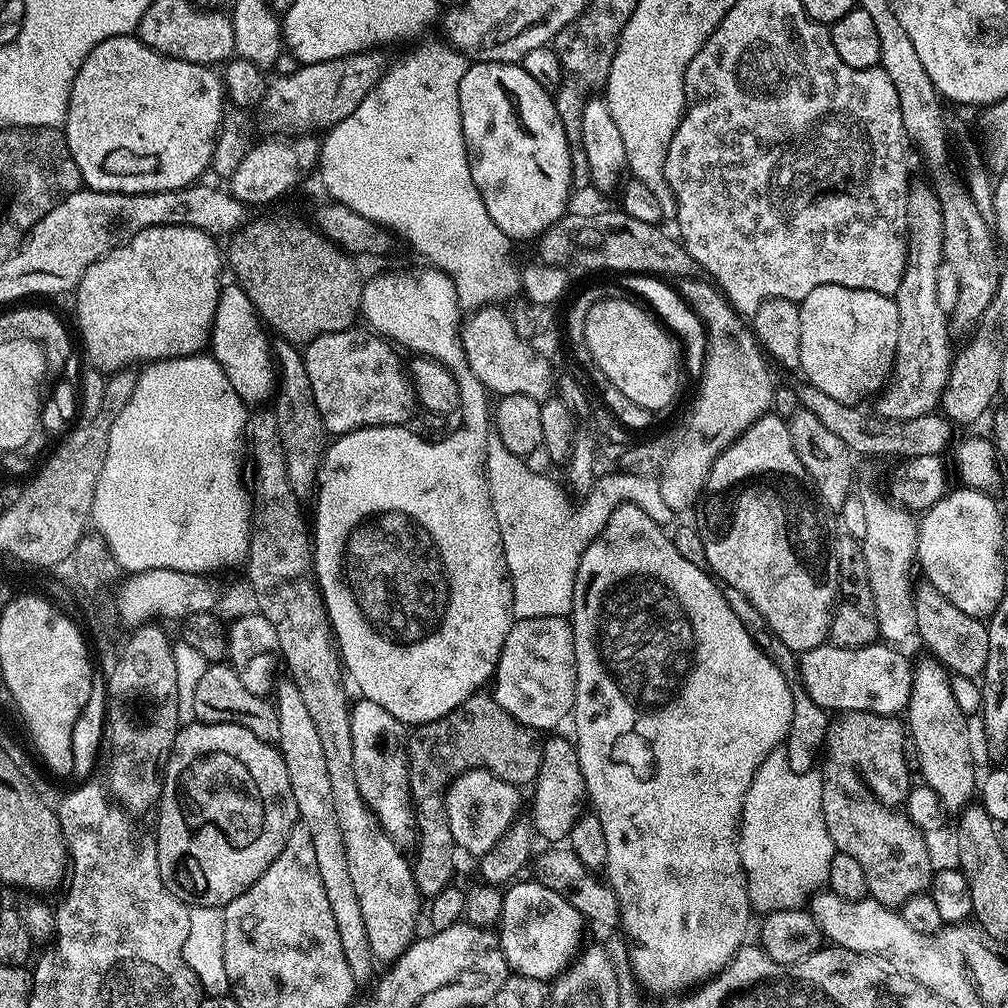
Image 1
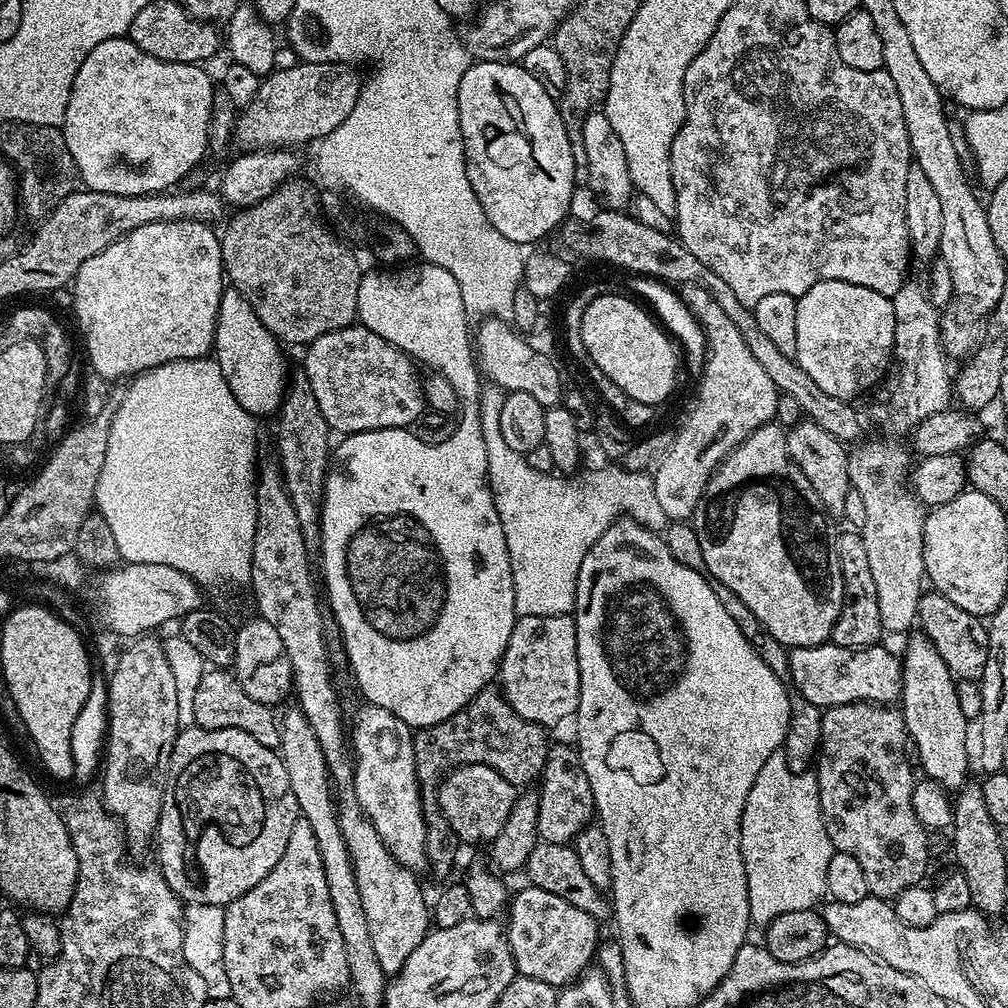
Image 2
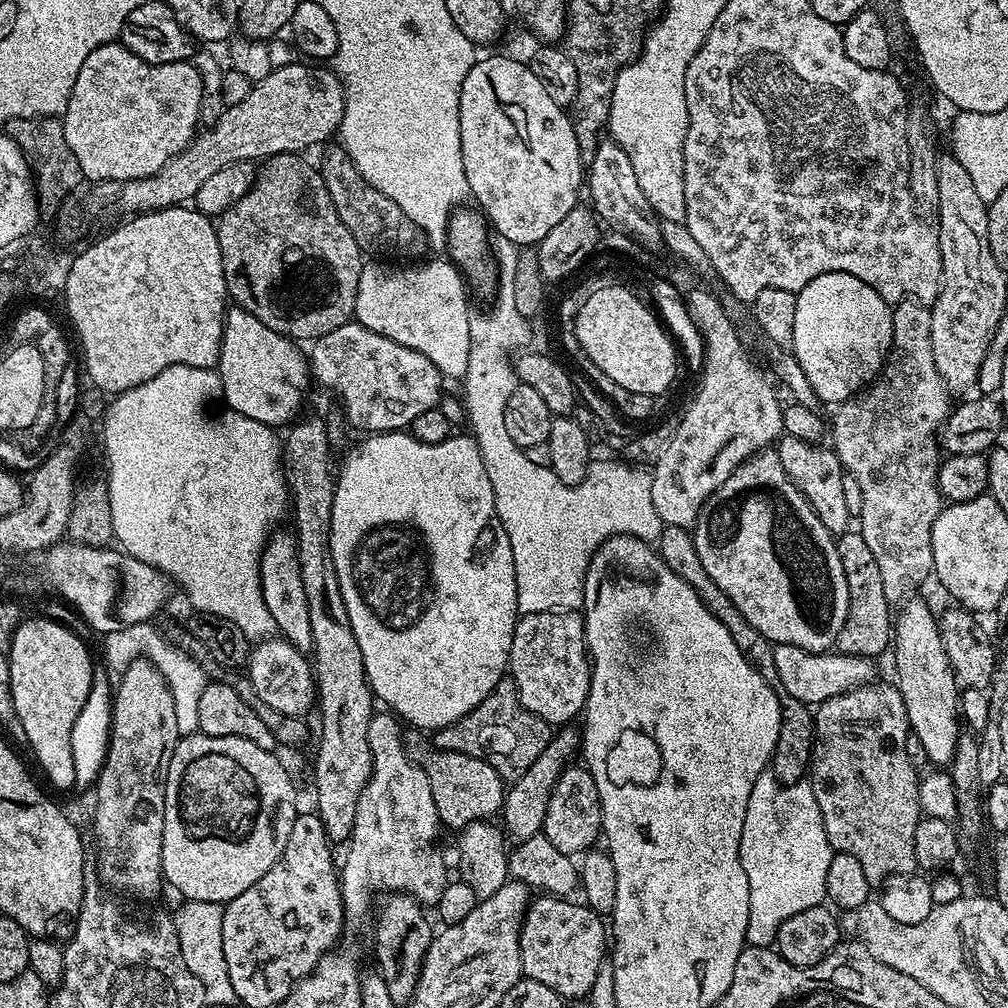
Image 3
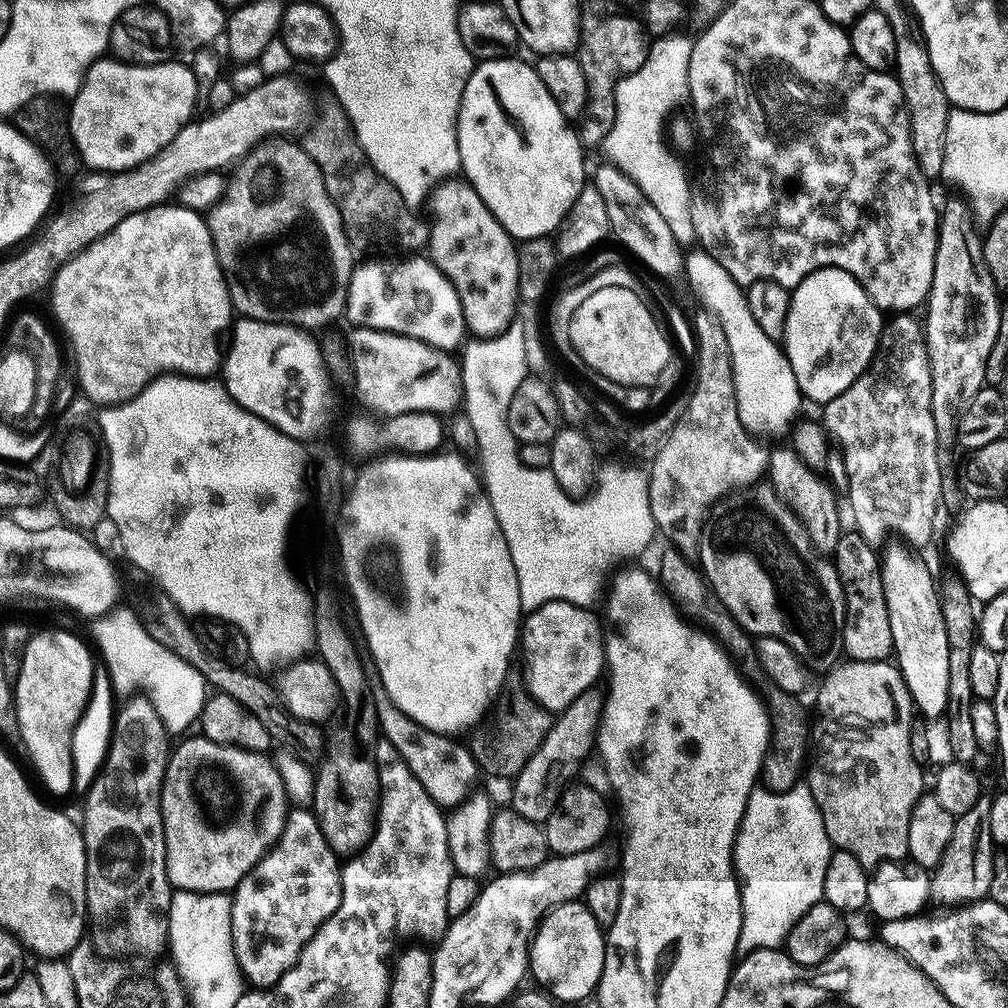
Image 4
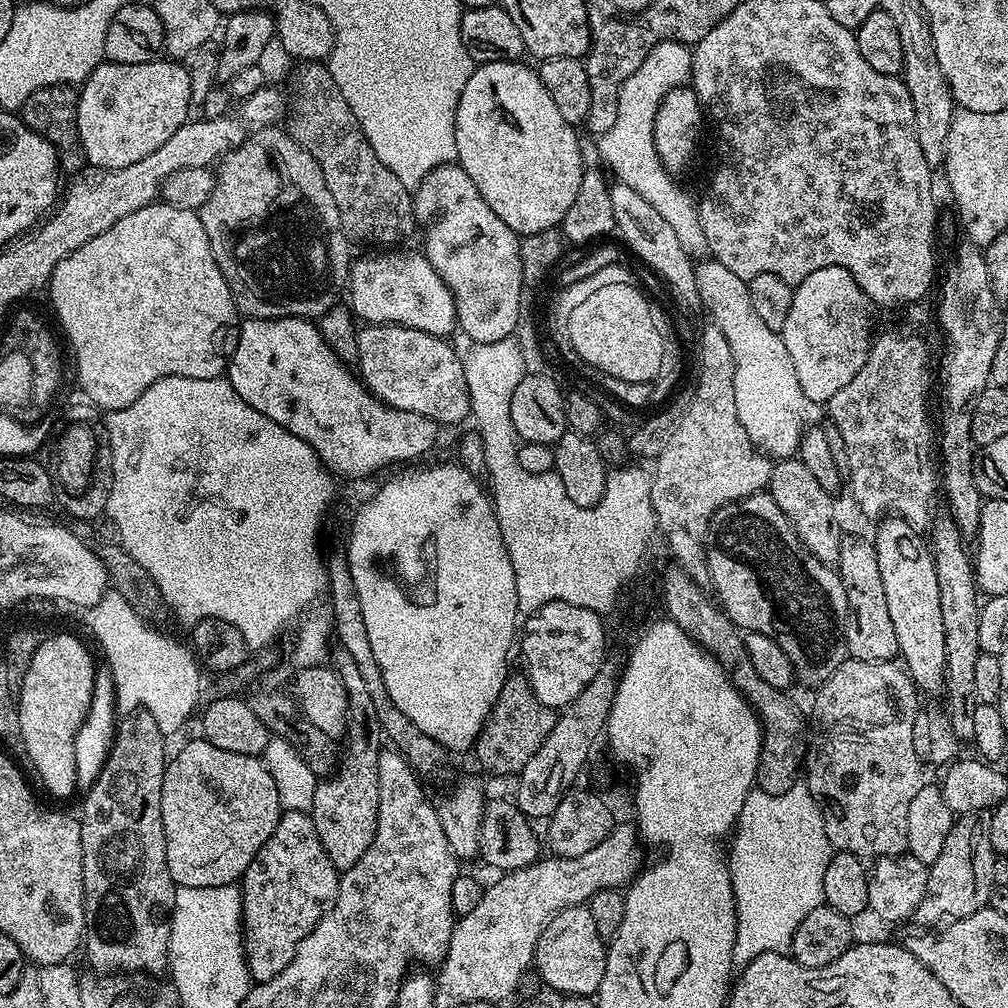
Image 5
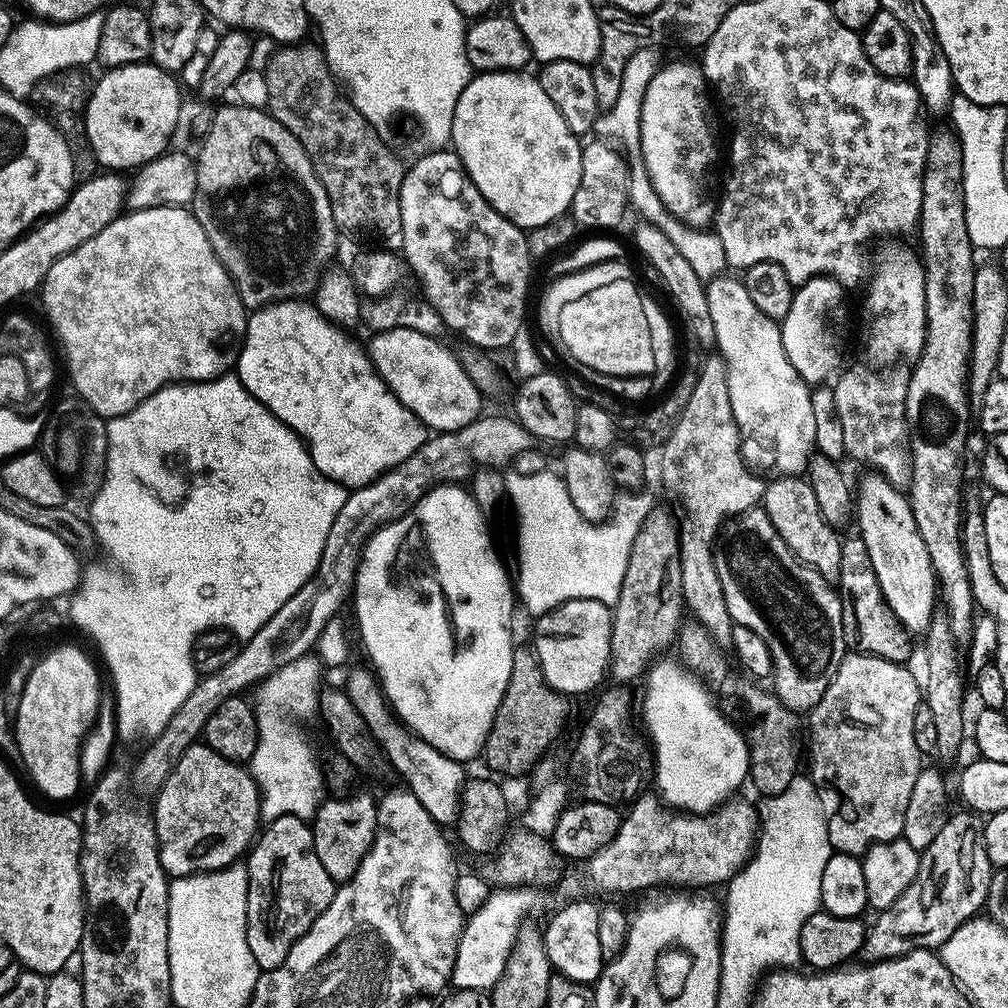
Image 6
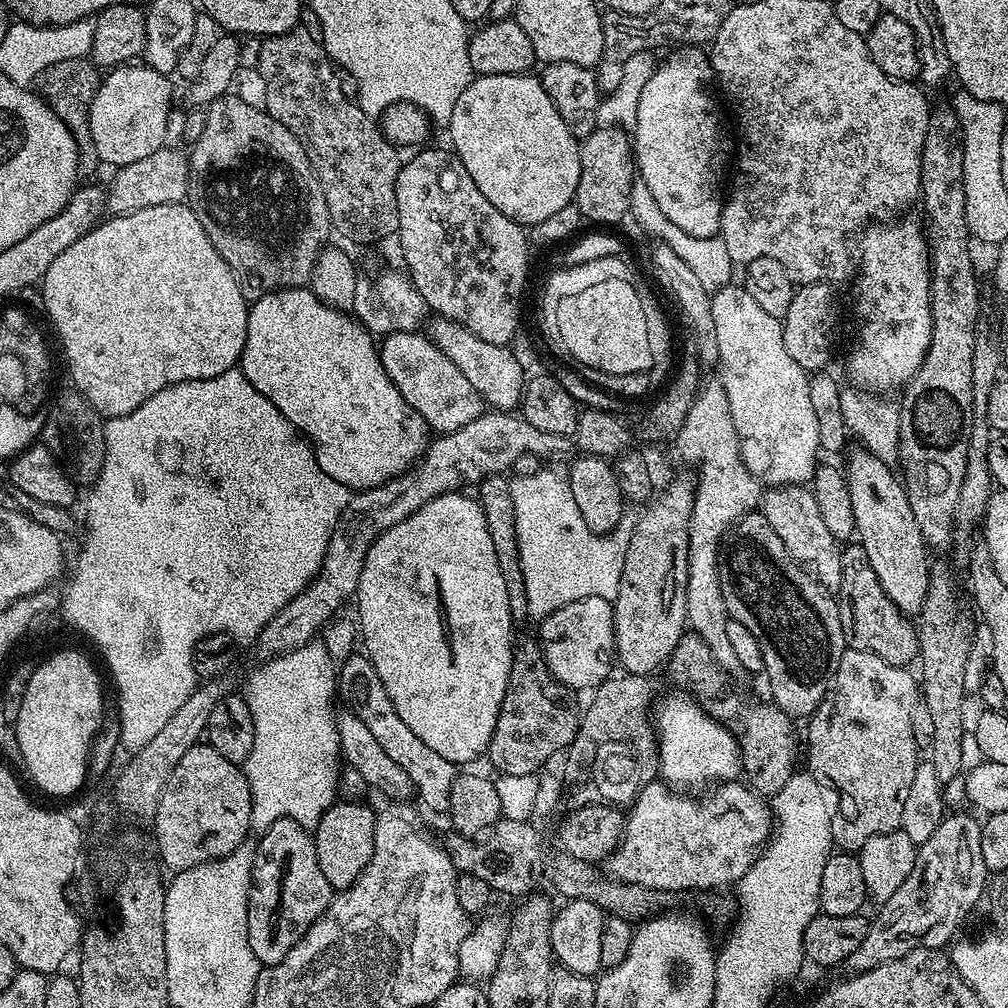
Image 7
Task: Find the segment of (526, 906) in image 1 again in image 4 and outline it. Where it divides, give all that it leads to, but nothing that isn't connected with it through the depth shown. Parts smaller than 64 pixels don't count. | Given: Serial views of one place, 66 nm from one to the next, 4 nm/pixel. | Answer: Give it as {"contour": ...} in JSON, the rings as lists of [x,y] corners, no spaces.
{"contour":[[[569,902],[551,908],[540,921],[528,950],[528,970],[531,979],[536,979],[541,989],[553,1000],[572,1004],[575,1000],[587,1001],[597,991],[604,969],[605,929],[590,914],[590,910],[582,902]]]}

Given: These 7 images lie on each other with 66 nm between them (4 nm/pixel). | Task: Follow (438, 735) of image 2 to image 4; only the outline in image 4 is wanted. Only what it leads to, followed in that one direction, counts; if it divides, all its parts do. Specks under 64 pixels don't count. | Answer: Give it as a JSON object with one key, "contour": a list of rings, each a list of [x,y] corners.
{"contour":[[[510,674],[505,680],[500,695],[496,697],[490,709],[490,719],[481,723],[471,733],[473,736],[470,749],[481,773],[489,772],[492,776],[508,776],[507,778],[516,777],[522,770],[522,766],[530,762],[530,754],[534,754],[534,750],[542,746],[552,725],[553,713],[547,712],[536,703],[528,695],[523,681],[521,679],[519,681],[515,676]]]}

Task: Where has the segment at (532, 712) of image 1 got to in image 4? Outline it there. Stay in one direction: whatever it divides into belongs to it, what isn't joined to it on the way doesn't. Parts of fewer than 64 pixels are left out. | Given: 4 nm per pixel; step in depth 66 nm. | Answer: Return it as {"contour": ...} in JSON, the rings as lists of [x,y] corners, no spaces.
{"contour":[[[555,600],[546,602],[540,608],[523,617],[519,643],[528,659],[526,691],[536,703],[547,712],[563,712],[578,694],[589,691],[596,679],[601,679],[605,671],[604,639],[596,633],[596,620],[593,613],[576,604]]]}

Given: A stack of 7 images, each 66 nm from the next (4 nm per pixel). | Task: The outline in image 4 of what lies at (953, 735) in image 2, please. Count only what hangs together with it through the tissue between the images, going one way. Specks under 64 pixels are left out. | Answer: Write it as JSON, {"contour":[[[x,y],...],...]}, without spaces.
{"contour":[[[899,546],[883,559],[884,593],[886,610],[890,614],[890,634],[894,663],[906,682],[908,692],[917,713],[924,716],[943,717],[948,711],[948,691],[950,690],[950,646],[946,638],[946,622],[940,613],[938,584],[932,581],[932,572],[914,556],[910,556],[905,547]]]}

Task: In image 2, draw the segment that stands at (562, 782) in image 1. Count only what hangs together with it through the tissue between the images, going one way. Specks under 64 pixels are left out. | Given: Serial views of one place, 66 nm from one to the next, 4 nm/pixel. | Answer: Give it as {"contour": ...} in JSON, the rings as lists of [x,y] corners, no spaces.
{"contour":[[[553,743],[549,747],[544,770],[538,781],[539,839],[546,844],[572,844],[577,834],[593,823],[596,814],[590,778],[586,778],[586,770],[580,765],[579,751],[571,743],[568,744]]]}

